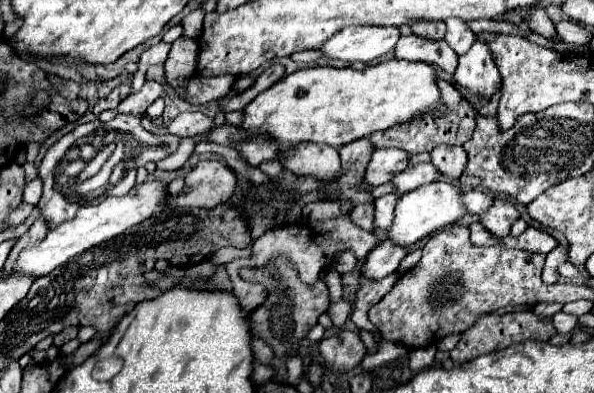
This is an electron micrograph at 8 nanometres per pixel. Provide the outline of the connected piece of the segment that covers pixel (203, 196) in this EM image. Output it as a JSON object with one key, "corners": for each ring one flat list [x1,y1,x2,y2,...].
{"corners":[[199,161,185,177,183,195,169,197,169,205,213,209,233,195,235,185,235,173,221,161]]}

